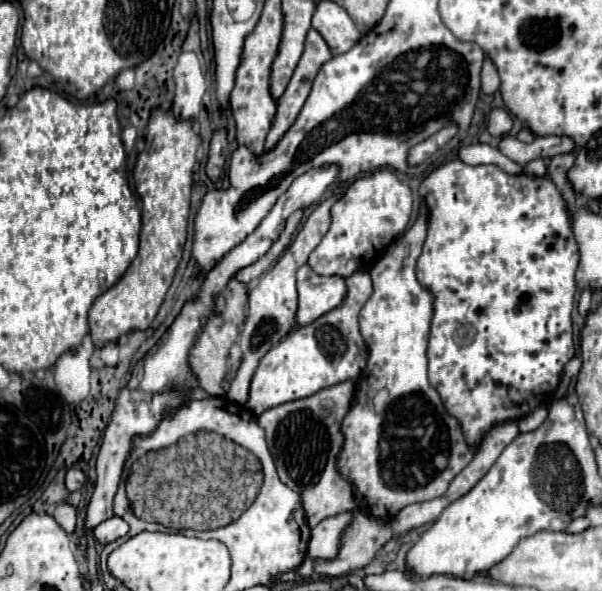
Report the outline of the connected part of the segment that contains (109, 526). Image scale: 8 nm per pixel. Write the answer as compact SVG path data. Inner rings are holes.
M111 517L111 519L103 521L101 525L97 525L97 529L93 533L95 533L99 543L107 545L107 543L111 543L115 539L125 537L127 531L129 531L129 525L125 521L121 521L121 517Z

